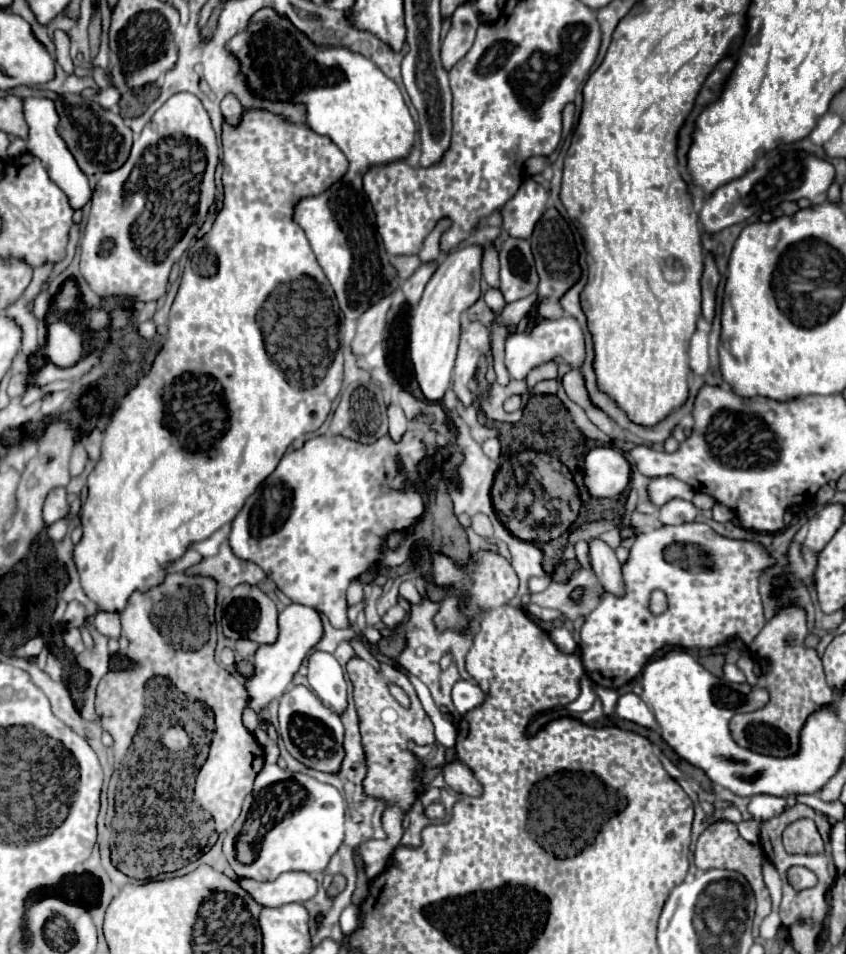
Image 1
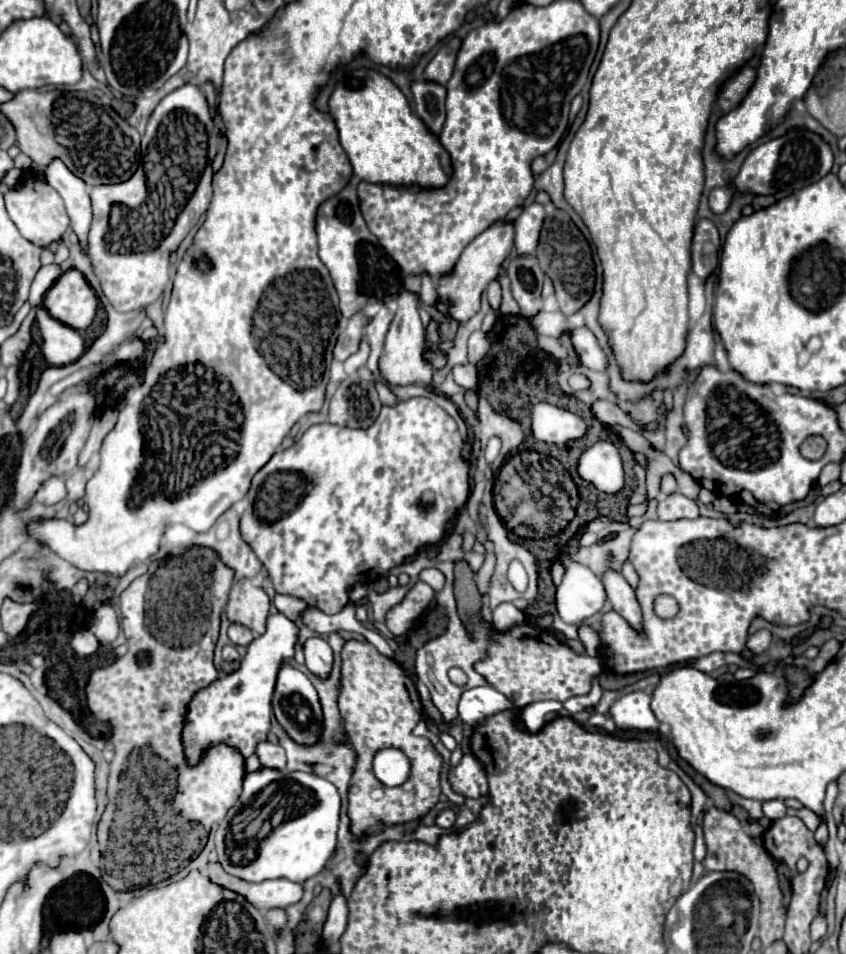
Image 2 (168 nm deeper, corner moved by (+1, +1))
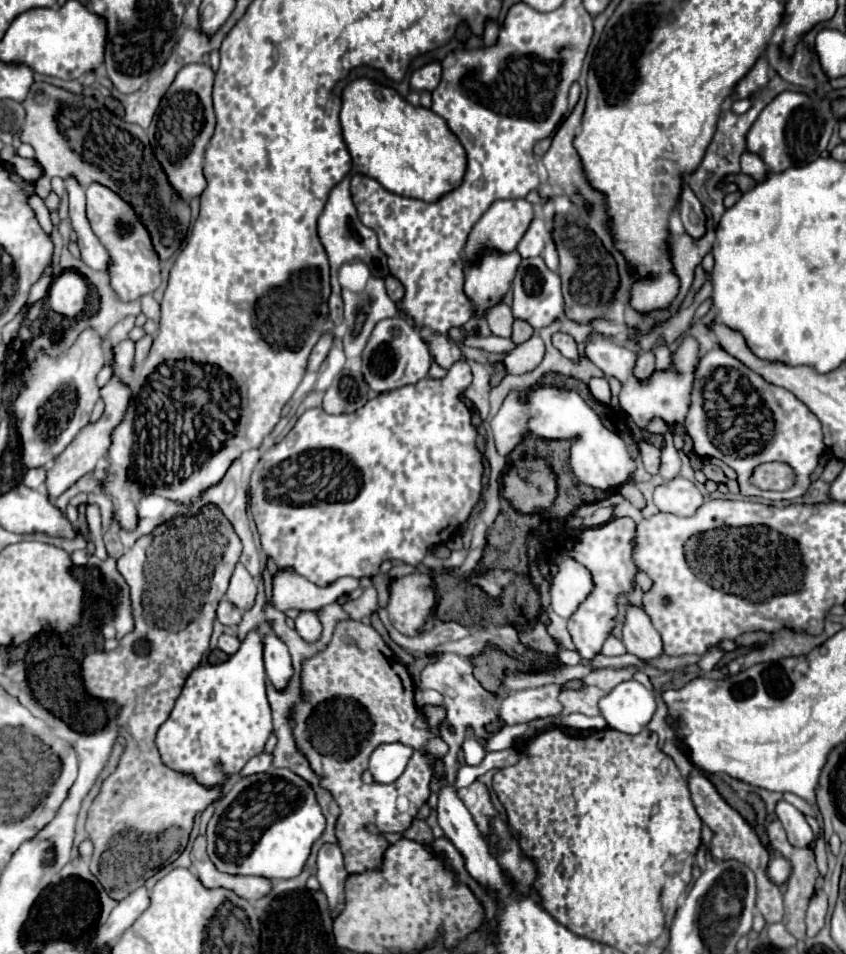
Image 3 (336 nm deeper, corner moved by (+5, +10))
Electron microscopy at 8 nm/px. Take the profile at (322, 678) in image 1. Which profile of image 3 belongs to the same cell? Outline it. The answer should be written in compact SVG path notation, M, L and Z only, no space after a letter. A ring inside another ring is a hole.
M300 611L300 615L296 617L296 631L304 641L316 641L322 633L322 625L316 611Z

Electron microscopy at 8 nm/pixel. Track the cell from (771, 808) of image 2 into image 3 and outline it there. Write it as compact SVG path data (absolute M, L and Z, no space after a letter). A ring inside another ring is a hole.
M780 801L776 805L776 815L782 821L782 825L784 825L786 833L788 833L788 841L794 847L808 847L812 843L814 833L810 829L806 817L796 807L792 807L786 801Z

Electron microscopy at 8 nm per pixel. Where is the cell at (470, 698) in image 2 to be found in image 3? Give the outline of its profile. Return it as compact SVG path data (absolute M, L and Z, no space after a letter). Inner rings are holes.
M544 685L536 689L524 689L508 693L500 699L498 715L506 725L530 723L534 719L546 719L562 713L562 703L558 701L558 693L562 685Z

